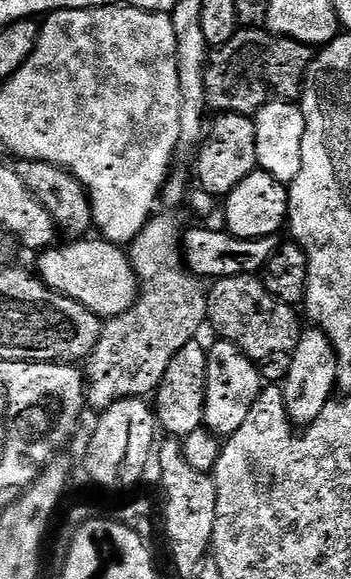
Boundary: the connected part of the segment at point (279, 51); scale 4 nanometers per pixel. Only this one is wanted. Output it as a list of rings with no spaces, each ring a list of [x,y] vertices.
[[[241,28],[238,29],[237,34],[227,44],[216,47],[208,55],[208,61],[205,64],[205,84],[206,84],[206,104],[210,111],[224,112],[227,114],[243,114],[246,116],[256,115],[257,111],[263,109],[269,102],[274,100],[293,100],[301,93],[301,87],[305,84],[305,73],[310,64],[313,63],[315,54],[310,47],[303,42],[296,42],[293,38],[281,38],[278,34],[270,34],[265,28]]]

